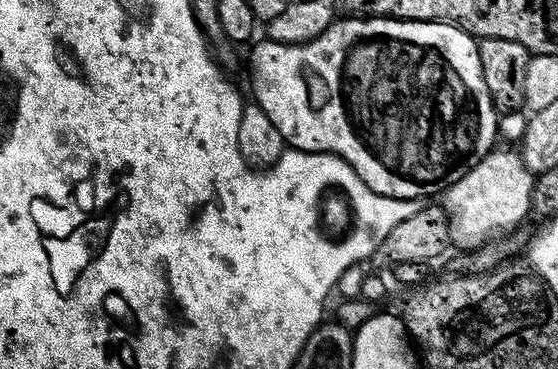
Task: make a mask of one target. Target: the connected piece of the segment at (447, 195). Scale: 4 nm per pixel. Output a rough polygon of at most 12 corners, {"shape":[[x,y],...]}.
{"shape":[[496,148],[441,194],[452,243],[478,249],[531,211],[534,173]]}

